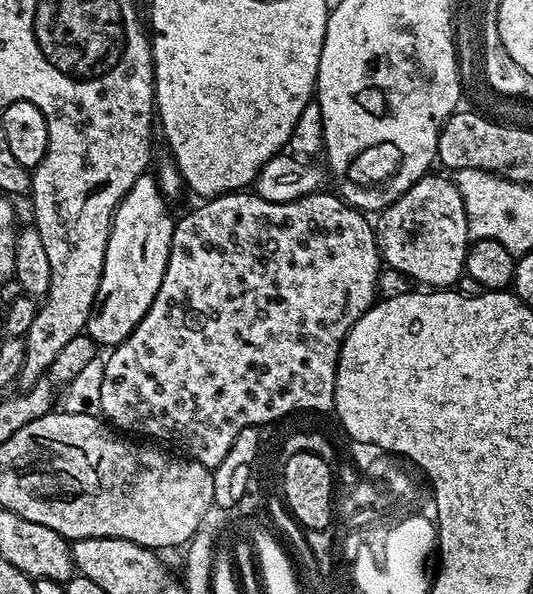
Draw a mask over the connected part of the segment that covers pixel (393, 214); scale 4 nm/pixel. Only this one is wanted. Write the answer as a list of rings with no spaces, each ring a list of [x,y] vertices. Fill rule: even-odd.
[[[428,172],[414,182],[399,199],[378,215],[375,239],[382,261],[423,288],[451,288],[467,265],[467,217],[461,192],[442,173]]]

